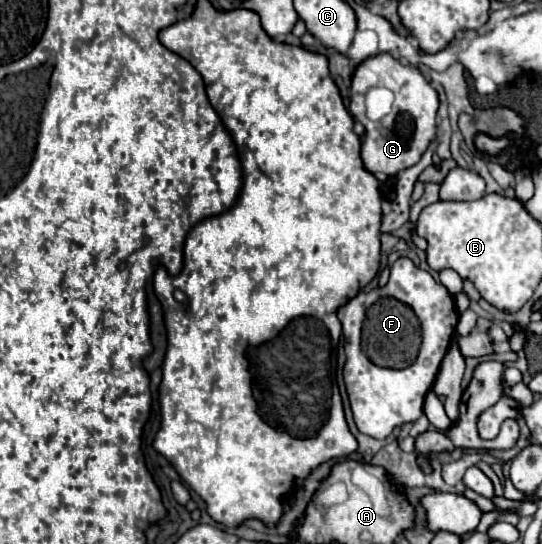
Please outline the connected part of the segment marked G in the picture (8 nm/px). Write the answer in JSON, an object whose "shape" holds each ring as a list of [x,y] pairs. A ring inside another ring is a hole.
{"shape":[[[379,53],[359,63],[351,81],[349,111],[365,127],[361,159],[367,171],[371,173],[381,171],[385,175],[395,175],[415,165],[429,147],[429,143],[435,139],[437,109],[439,109],[439,95],[417,67],[403,65],[391,53]],[[369,87],[387,87],[389,91],[395,93],[395,103],[391,113],[379,121],[371,121],[365,115],[365,93],[369,91]]]}

